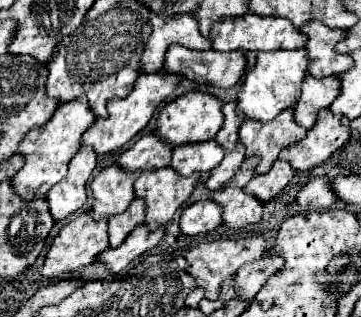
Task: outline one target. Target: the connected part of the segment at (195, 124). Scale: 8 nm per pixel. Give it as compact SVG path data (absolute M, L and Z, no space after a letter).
M188 92L188 94L182 94L178 96L176 100L168 102L160 114L158 114L158 120L156 120L156 136L164 142L164 144L170 144L172 148L176 146L182 146L182 144L194 144L194 142L206 142L206 140L212 140L214 134L220 130L222 126L222 104L218 98L210 96L210 94L204 94L204 92Z

